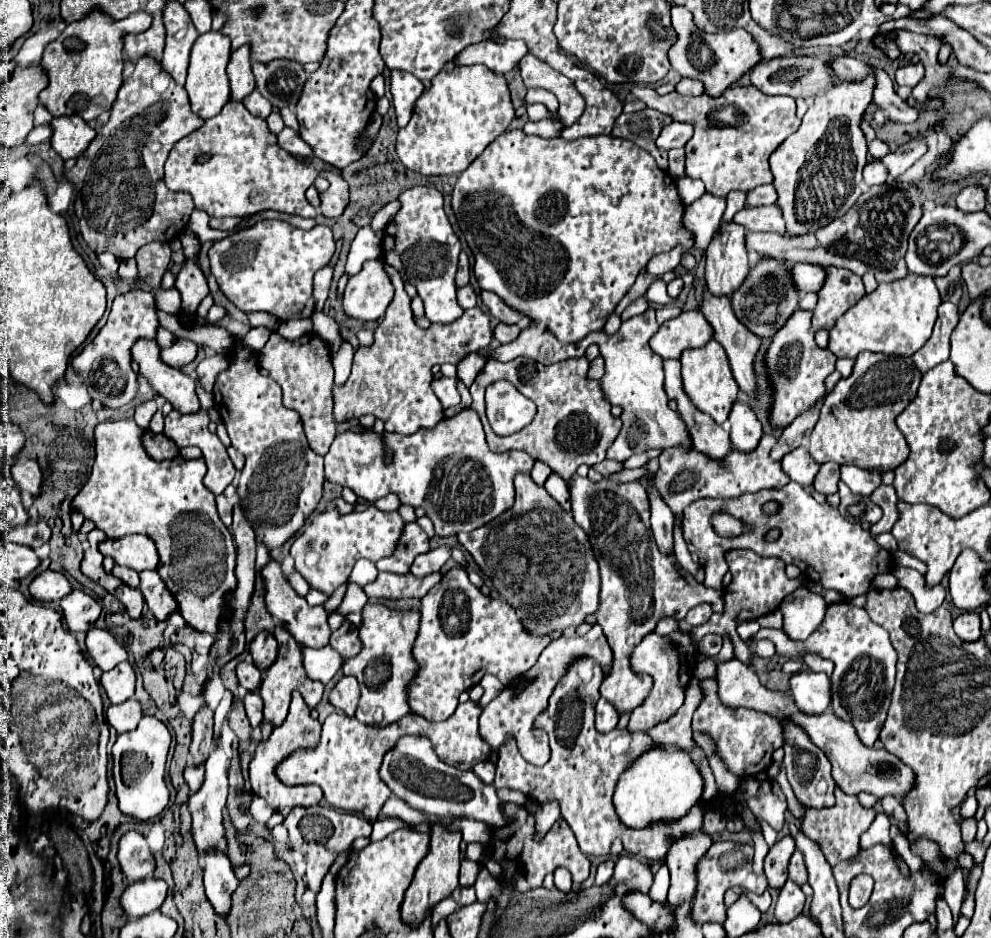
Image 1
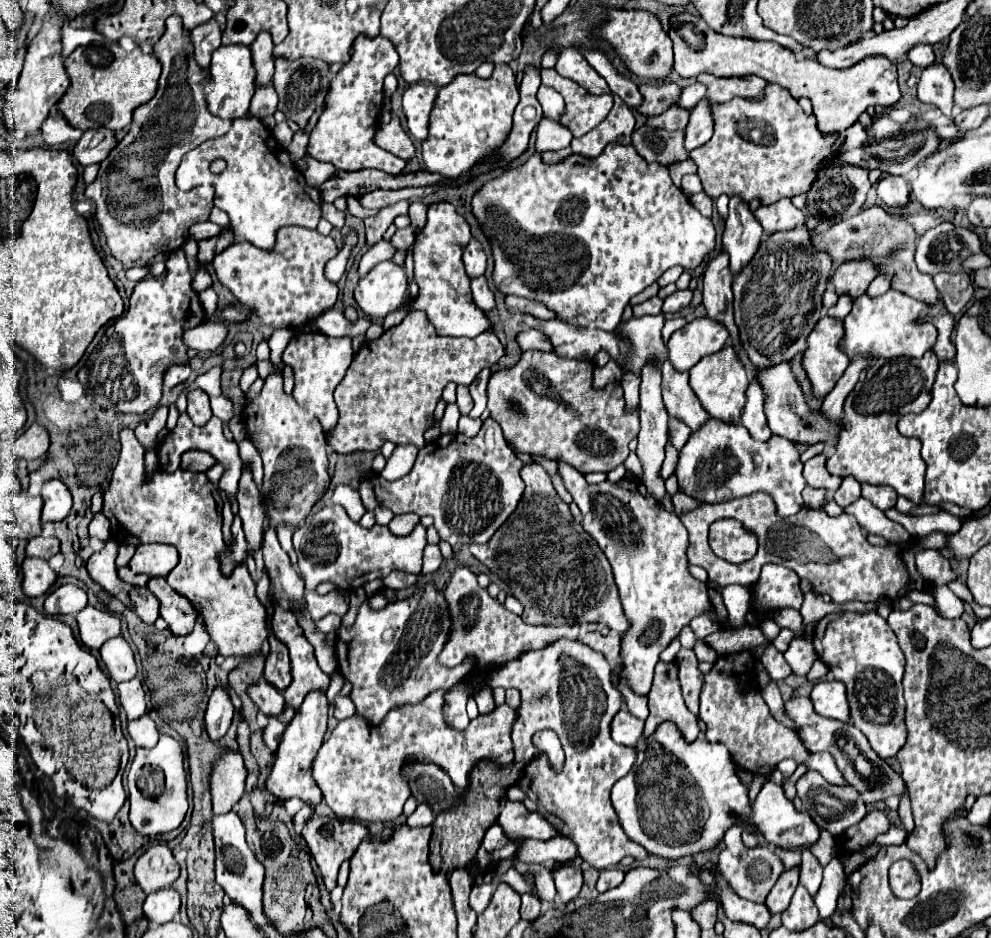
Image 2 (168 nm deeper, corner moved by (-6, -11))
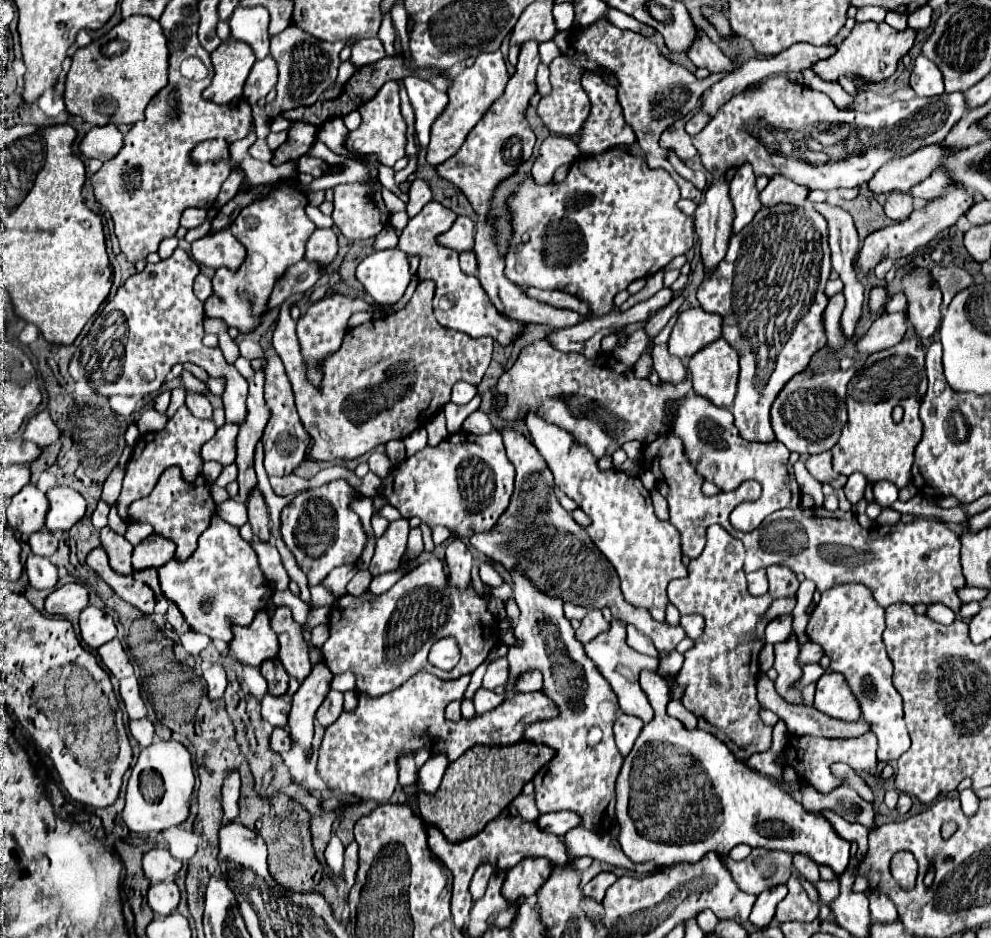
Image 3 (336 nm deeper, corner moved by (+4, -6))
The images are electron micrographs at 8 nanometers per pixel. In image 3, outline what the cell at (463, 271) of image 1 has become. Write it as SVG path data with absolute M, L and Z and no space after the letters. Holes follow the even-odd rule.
M458 217L450 231L438 235L438 243L448 247L448 249L454 249L458 253L472 251L472 247L474 247L474 223L468 217Z

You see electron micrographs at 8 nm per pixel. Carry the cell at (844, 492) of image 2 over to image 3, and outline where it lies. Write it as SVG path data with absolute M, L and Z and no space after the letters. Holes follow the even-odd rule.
M852 473L852 475L848 477L848 481L846 481L846 485L842 487L842 489L844 489L846 499L848 499L852 505L854 505L854 503L858 503L858 501L862 499L862 495L864 495L866 485L868 485L866 477L862 477L860 473Z

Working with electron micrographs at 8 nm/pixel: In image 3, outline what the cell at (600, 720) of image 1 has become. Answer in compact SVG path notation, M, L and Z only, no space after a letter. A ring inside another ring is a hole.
M620 713L616 717L616 723L614 723L614 737L616 737L616 745L620 749L620 753L626 757L642 729L642 721L640 719L634 719L632 715L624 715Z

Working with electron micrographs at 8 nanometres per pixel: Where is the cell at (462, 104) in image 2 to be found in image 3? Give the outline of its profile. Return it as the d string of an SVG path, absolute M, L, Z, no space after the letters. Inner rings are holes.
M500 51L496 53L482 53L476 57L472 67L466 67L460 75L456 75L448 87L448 105L446 109L436 117L430 129L430 145L426 151L426 161L430 165L438 165L454 157L462 143L466 141L466 135L476 127L476 123L482 119L482 115L490 109L490 105L504 95L506 83L510 75L506 71L506 63Z

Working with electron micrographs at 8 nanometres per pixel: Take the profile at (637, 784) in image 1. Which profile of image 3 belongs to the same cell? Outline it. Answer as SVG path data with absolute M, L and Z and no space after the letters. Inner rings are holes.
M642 671L640 685L654 709L654 719L642 727L630 755L624 757L624 765L616 779L616 819L620 826L618 841L624 854L633 863L650 861L658 867L682 861L694 863L696 859L702 859L706 851L726 855L734 845L748 843L750 847L804 853L816 863L830 865L836 875L842 875L846 871L850 863L850 843L842 839L822 815L808 813L800 805L800 801L782 791L778 783L770 781L768 777L756 775L752 769L748 769L746 763L738 761L730 753L730 749L714 735L702 729L688 731L678 719L672 719L666 713L666 703L670 699L666 691L666 681L658 673Z

